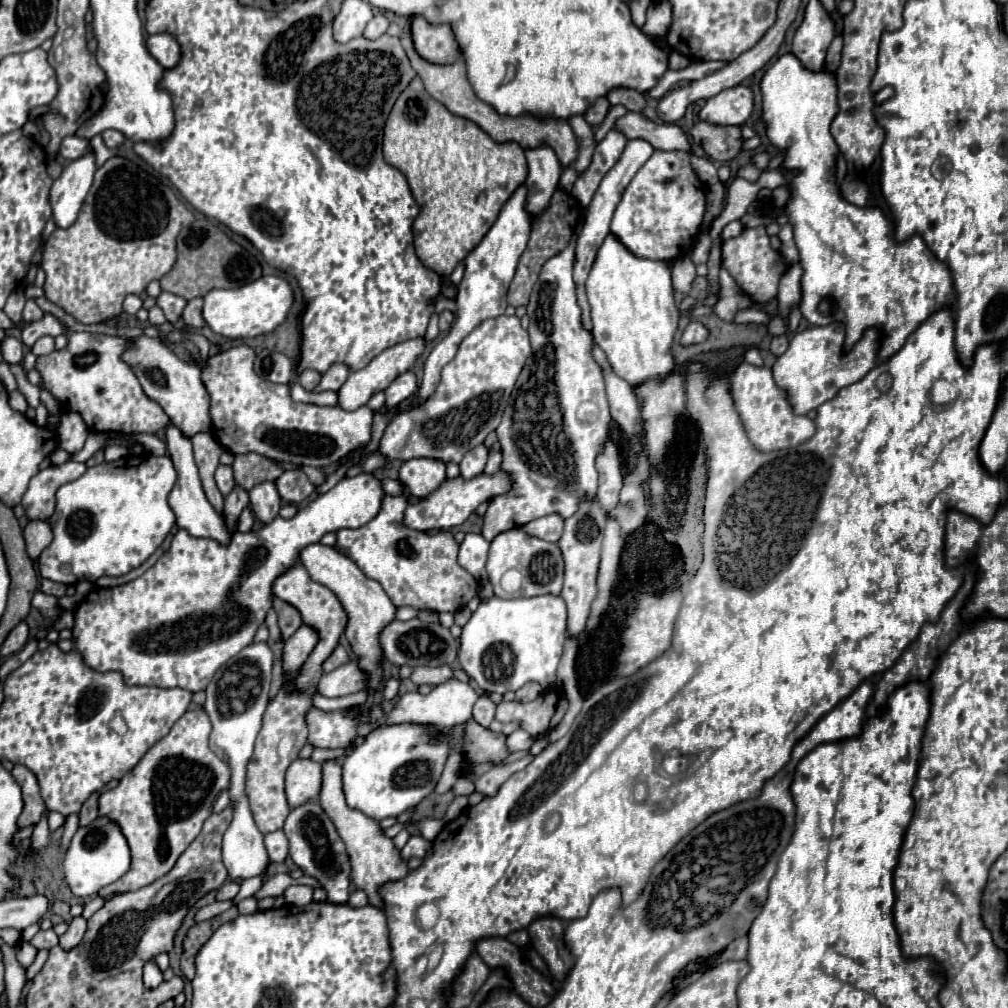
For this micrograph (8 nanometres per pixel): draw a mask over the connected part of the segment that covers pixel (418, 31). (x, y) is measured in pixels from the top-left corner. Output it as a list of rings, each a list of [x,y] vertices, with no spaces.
[[[415,17],[411,23],[415,49],[423,59],[431,63],[453,63],[457,51],[457,39],[453,35],[451,25],[441,23],[433,25],[425,17]]]

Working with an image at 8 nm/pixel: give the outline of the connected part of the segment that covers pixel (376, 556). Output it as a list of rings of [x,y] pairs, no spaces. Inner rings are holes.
[[[387,495],[379,513],[359,529],[337,531],[337,551],[351,557],[359,569],[381,583],[395,607],[415,607],[427,611],[459,611],[479,591],[477,581],[457,563],[459,545],[453,533],[441,531],[437,535],[413,531],[403,523],[403,511],[409,505],[407,495]]]

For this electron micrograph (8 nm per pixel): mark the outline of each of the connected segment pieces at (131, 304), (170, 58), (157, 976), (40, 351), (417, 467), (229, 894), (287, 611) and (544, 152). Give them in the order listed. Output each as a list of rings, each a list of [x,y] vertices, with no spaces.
[[[127,295],[125,301],[123,301],[123,313],[135,315],[141,309],[141,305],[143,305],[143,301],[137,295]]]
[[[159,33],[159,35],[149,35],[149,39],[145,41],[149,53],[165,67],[171,69],[177,65],[181,49],[179,43],[169,35],[169,33]]]
[[[153,959],[147,961],[143,969],[145,969],[143,971],[143,981],[145,981],[147,989],[153,989],[153,987],[157,987],[163,981],[163,973],[159,971],[159,967],[157,967],[157,963]]]
[[[49,335],[41,337],[41,339],[31,347],[31,351],[33,351],[35,355],[47,355],[47,353],[51,353],[53,349],[55,349],[55,343],[53,343],[53,337],[49,337]]]
[[[423,457],[407,459],[401,463],[399,477],[413,497],[423,499],[431,495],[431,491],[435,491],[435,487],[439,487],[439,483],[445,479],[445,463]]]
[[[227,881],[223,887],[219,887],[219,891],[217,891],[217,895],[215,895],[215,899],[217,901],[225,901],[225,899],[233,899],[237,893],[239,893],[239,883],[237,881]]]
[[[277,597],[273,599],[273,607],[275,607],[277,617],[279,617],[281,635],[283,635],[283,639],[289,639],[303,625],[301,613],[293,605],[289,605],[289,603],[285,603],[285,601],[277,599]]]
[[[541,145],[535,149],[525,149],[529,175],[525,179],[525,185],[529,189],[527,199],[527,211],[535,217],[535,211],[547,203],[547,195],[555,191],[561,177],[561,163],[555,155],[555,151],[549,145]]]

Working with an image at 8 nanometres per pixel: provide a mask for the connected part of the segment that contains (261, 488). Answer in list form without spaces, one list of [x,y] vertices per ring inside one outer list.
[[[263,481],[255,485],[249,491],[249,497],[251,497],[251,511],[255,513],[257,519],[261,519],[263,523],[271,523],[271,519],[277,517],[281,507],[281,497],[275,487],[275,481]]]

